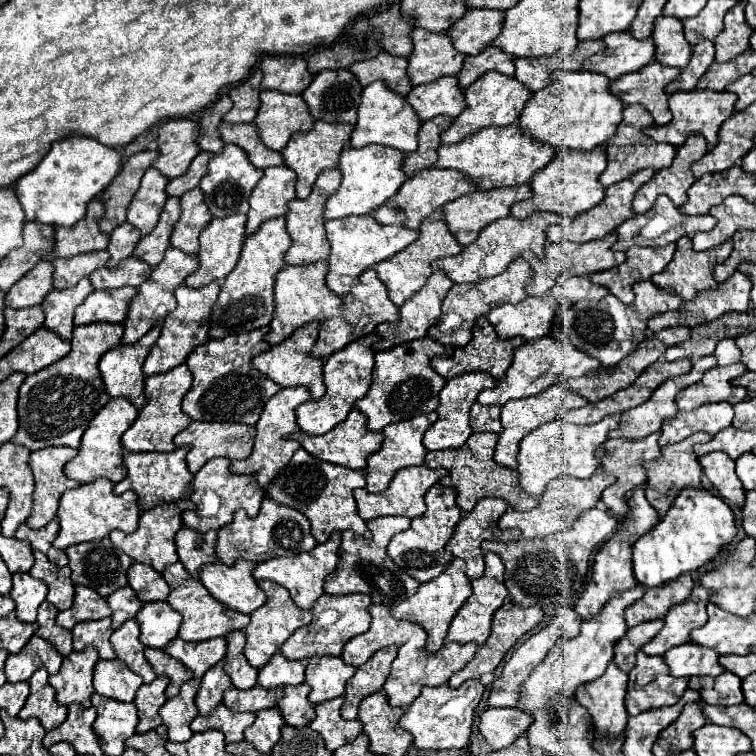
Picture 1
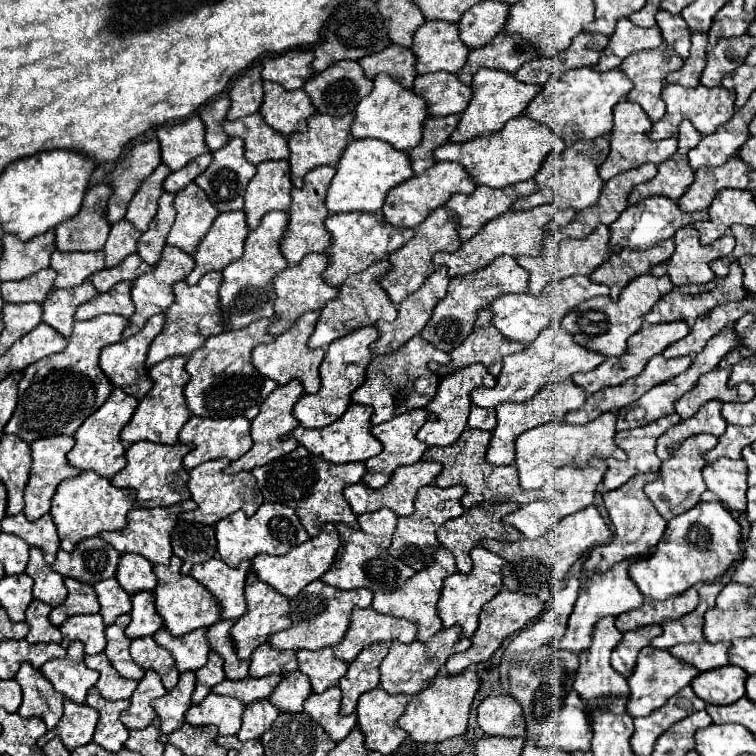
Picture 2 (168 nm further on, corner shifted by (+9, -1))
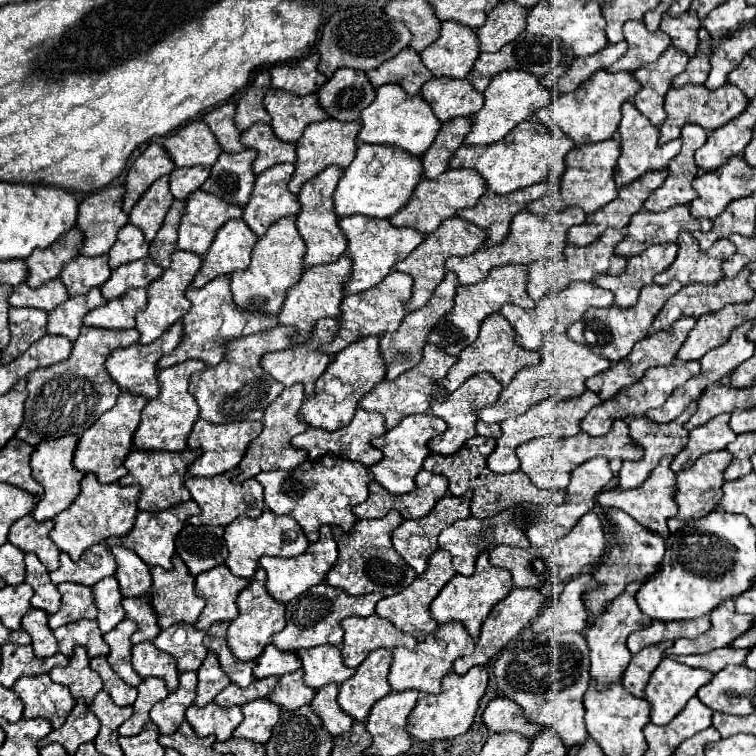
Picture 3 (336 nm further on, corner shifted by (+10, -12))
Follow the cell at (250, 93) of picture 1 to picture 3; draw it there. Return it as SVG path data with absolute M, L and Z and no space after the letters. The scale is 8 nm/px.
M262 70L256 74L254 82L244 90L242 98L236 100L236 116L234 124L238 130L248 130L252 124L258 122L270 122L270 114L266 112L262 98L270 90L270 74L268 70Z

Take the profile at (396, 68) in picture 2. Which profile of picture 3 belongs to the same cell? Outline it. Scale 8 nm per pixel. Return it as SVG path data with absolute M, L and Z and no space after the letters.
M404 48L378 68L368 70L366 76L374 88L382 84L398 84L412 96L418 94L422 84L426 84L432 78L424 64L420 62L418 52L410 52L410 48Z

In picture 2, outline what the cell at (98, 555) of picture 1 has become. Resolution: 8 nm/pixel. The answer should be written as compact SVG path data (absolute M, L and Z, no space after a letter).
M89 537L83 539L71 553L59 551L57 561L51 565L51 569L63 577L73 577L95 585L97 581L115 575L119 557L121 553L101 537Z

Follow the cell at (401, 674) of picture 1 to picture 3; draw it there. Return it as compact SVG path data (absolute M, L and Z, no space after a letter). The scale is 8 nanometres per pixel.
M450 622L444 626L438 626L436 634L428 636L424 642L420 642L416 648L396 648L392 666L388 672L388 684L392 692L404 692L404 690L418 690L422 694L438 694L440 682L444 674L450 672L456 658L468 656L474 652L476 642L470 638L470 634L462 628L458 622Z

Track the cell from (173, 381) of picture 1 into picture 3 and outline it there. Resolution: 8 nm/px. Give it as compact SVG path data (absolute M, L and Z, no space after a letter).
M188 360L176 366L170 366L166 370L160 370L158 384L160 384L160 396L150 400L146 408L142 410L140 426L134 434L134 448L136 450L186 450L186 438L198 420L198 406L194 398L188 392L188 378L192 372L204 368L206 364L200 360Z

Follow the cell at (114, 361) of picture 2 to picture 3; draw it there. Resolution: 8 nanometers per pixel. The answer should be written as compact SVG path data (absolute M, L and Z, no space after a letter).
M172 324L156 342L152 344L132 344L128 348L118 348L106 358L106 370L112 376L112 380L120 386L120 390L126 390L134 396L144 396L146 400L154 400L158 396L158 382L156 382L156 362L160 356L172 352L182 338L182 324Z

